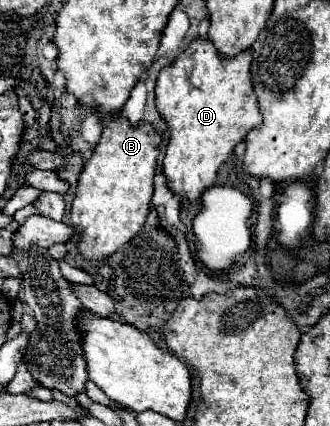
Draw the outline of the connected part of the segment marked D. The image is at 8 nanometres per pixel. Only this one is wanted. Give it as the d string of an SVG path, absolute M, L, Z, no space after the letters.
M196 38L184 48L182 54L174 58L170 66L160 70L156 82L156 106L170 128L170 142L162 166L168 178L168 186L174 194L180 194L188 200L198 200L202 192L214 184L216 170L232 154L234 146L242 142L254 126L262 122L258 100L252 88L250 64L252 64L252 48L244 50L244 54L224 58L214 48L210 38Z

